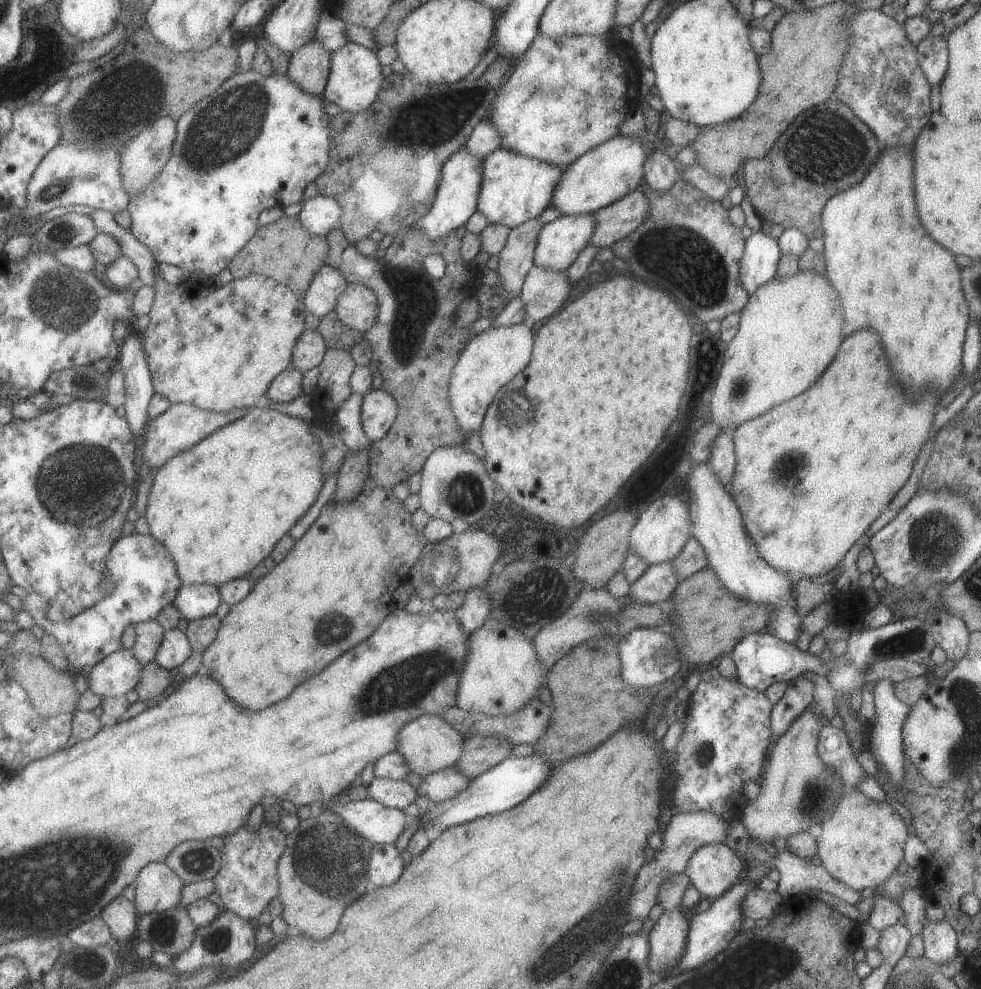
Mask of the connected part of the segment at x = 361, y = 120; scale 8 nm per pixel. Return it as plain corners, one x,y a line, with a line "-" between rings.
497,55
495,59
489,63
482,74
479,74
478,78
469,79
462,78
461,81
454,83
443,83
441,85
434,85
435,88
429,88
429,86
423,83
418,84
414,80
410,79
411,74
407,73
394,73
386,76
382,80
382,87
377,93
376,99
370,104
369,108
358,113
350,113
347,111
341,111
338,115
331,115
329,119
328,127
330,128
330,145
328,150
329,162
325,167
325,170
314,180
316,184
318,194
333,197
341,207
342,213
340,216
339,224
340,230
344,234
345,238
351,243
355,244
359,240
368,236
373,230
378,230
383,235
395,234
397,230
405,230
405,228
411,228
414,222
425,216
429,208
431,208
434,201
436,191
438,190
438,184
441,176
441,167
443,163
459,149
463,148
467,139
470,137
473,127
483,119
487,119
492,111
492,101
496,97
496,91
503,86
504,79
506,79
513,67
511,57
500,57

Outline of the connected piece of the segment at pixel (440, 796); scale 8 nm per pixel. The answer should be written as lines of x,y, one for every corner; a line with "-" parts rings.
447,767
422,777
422,782
415,789
418,795
427,796
430,805
441,804
455,798
466,789
470,778
453,767

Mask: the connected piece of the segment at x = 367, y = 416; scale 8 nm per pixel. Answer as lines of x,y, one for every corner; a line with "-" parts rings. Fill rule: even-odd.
383,389
371,390
362,395
361,424
373,444
381,444
397,416
396,400

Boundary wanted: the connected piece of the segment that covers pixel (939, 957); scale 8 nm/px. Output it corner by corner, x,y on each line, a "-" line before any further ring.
925,917
922,931
923,956
937,963
950,961
958,952
956,932
945,920
933,921

